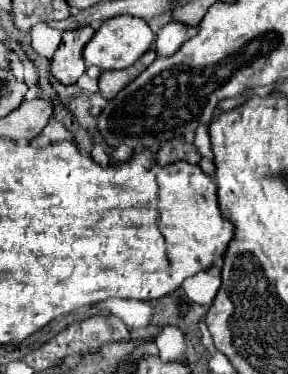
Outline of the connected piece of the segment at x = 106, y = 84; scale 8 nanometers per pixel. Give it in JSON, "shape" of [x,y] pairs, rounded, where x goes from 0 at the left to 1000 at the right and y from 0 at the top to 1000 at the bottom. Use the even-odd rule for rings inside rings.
{"shape":[[[524,126],[524,136],[503,142],[503,152],[490,152],[462,179],[441,179],[434,190],[365,190],[344,206],[344,249],[365,259],[365,270],[399,265],[420,238],[434,238],[503,179],[517,179],[538,163],[538,152],[545,147]]]}

